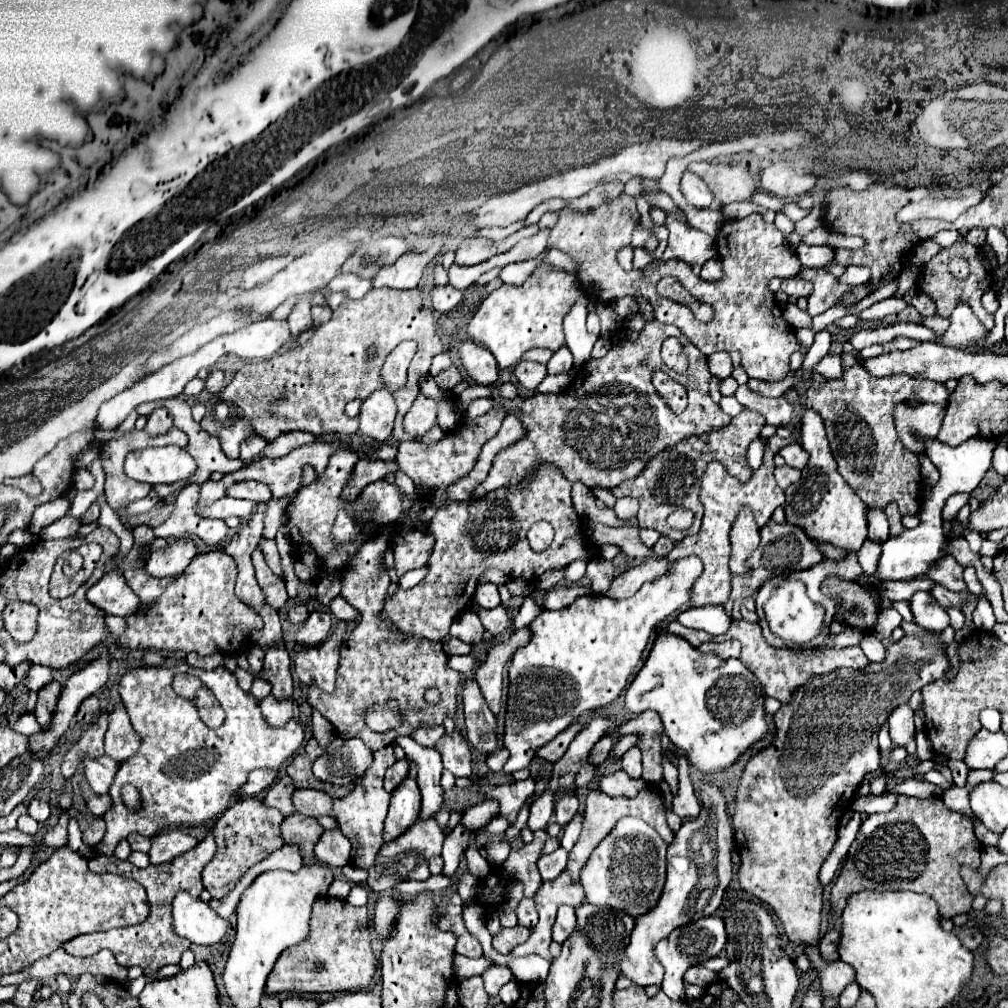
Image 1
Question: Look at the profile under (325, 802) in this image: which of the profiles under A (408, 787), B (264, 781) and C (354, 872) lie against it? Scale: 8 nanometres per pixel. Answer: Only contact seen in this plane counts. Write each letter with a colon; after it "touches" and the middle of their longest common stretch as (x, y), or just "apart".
A: apart
B: apart
C: apart

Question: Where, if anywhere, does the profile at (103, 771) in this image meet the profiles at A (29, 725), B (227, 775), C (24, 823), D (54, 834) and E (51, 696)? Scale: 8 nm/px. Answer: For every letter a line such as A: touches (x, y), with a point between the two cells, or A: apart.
A: apart
B: touches (113, 779)
C: apart
D: apart
E: apart

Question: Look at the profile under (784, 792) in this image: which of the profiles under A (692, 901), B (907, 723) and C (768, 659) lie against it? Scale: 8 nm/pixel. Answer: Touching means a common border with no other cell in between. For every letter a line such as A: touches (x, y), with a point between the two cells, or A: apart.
A: touches (733, 832)
B: touches (894, 710)
C: touches (824, 674)

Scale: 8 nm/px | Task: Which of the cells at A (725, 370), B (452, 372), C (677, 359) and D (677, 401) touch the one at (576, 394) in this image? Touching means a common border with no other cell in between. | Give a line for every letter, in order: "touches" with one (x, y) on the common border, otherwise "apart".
A: touches (708, 367)
B: apart
C: touches (683, 352)
D: touches (665, 402)

